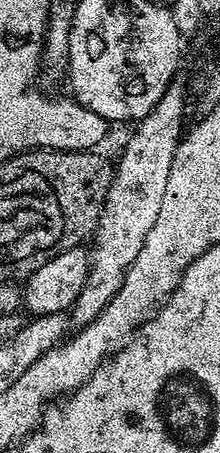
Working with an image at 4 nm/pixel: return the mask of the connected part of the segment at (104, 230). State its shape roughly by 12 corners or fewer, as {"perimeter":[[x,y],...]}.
{"perimeter":[[182,81],[133,128],[70,310],[89,325],[158,219],[186,129]]}

